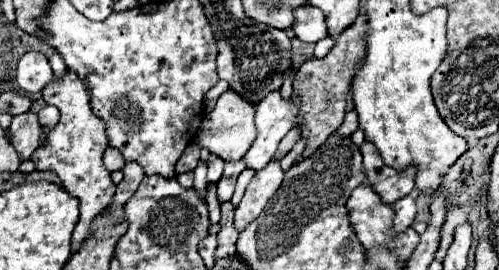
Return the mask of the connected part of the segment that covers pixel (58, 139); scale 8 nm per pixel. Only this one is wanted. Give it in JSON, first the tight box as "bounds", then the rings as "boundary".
{"bounds":[30,72,116,254],"boundary":[[[66,72],[64,78],[50,82],[42,90],[42,98],[46,104],[56,106],[62,118],[60,124],[50,132],[48,144],[40,146],[30,160],[34,162],[36,170],[56,172],[62,178],[64,190],[80,200],[80,222],[76,224],[72,234],[72,254],[74,254],[78,252],[78,248],[82,248],[82,240],[90,236],[94,216],[98,216],[98,212],[106,212],[106,208],[112,204],[116,188],[116,184],[110,178],[110,172],[102,164],[102,154],[108,148],[104,122],[98,116],[94,116],[90,108],[88,90],[74,72]]]}

